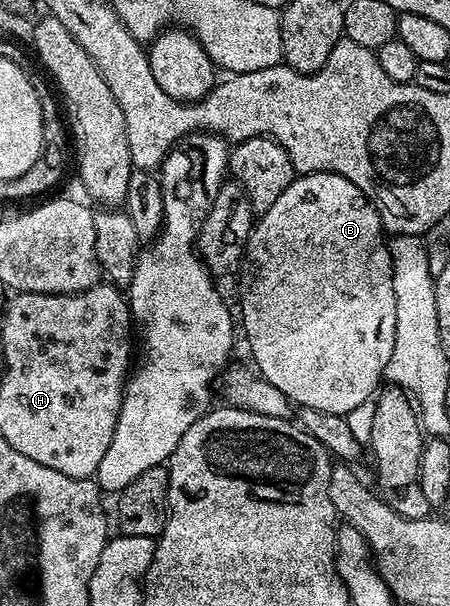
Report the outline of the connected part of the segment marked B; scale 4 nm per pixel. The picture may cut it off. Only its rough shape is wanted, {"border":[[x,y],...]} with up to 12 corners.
{"border":[[294,176],[256,218],[252,364],[347,415],[395,347],[377,206]]}

